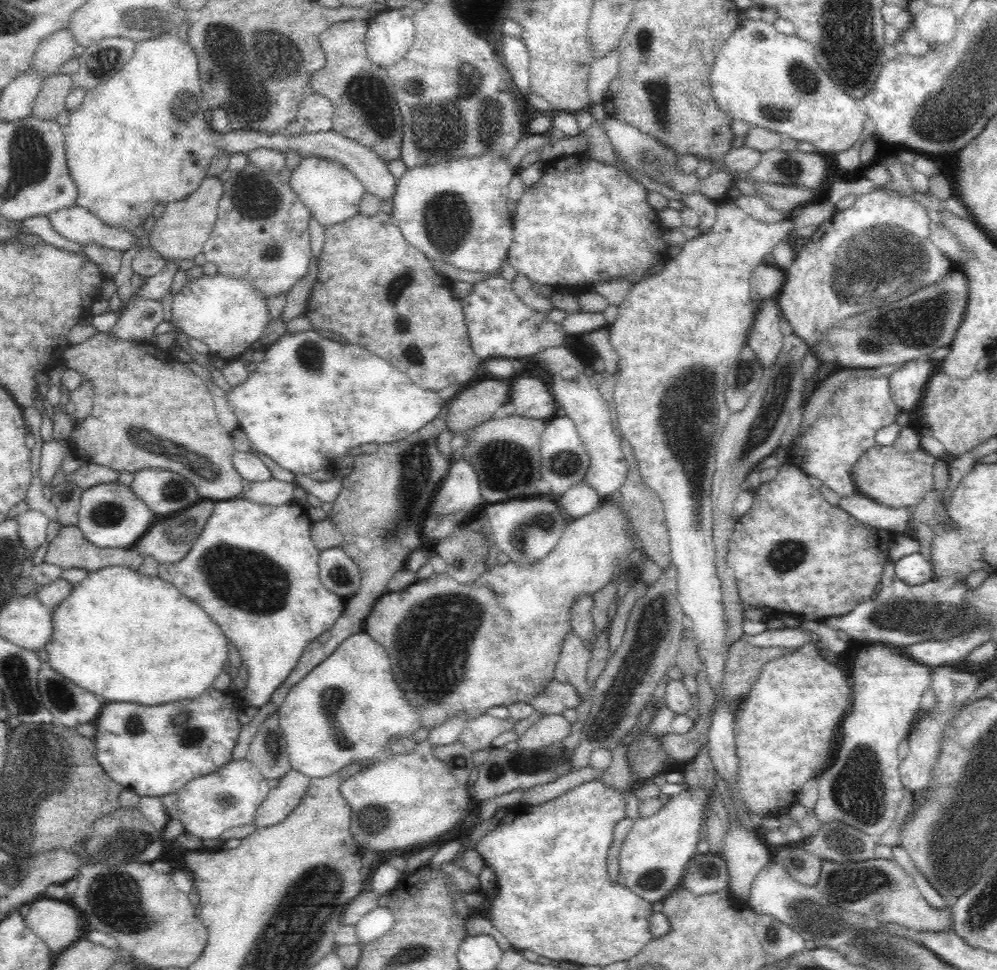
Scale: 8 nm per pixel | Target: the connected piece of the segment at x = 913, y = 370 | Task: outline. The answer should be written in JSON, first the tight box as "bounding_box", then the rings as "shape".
{"bounding_box":[889,358,932,413],"shape":[[[926,358],[909,360],[899,365],[899,368],[889,375],[889,394],[893,403],[902,411],[911,413],[923,395],[924,385],[928,382],[930,374],[932,374],[932,364]]]}

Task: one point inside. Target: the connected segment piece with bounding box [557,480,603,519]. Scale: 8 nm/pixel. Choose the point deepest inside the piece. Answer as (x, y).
(580, 499)

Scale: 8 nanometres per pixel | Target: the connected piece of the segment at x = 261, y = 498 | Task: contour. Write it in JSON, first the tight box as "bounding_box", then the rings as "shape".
{"bounding_box":[239,477,294,505],"shape":[[[272,477],[262,482],[252,482],[239,499],[266,505],[289,504],[293,501],[294,487],[294,484]]]}

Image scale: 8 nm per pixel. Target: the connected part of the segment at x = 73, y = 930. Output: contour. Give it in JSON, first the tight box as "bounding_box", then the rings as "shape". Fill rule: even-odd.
{"bounding_box":[23,897,82,953],"shape":[[[39,897],[31,902],[23,922],[50,951],[60,953],[82,937],[78,913],[70,901]]]}

